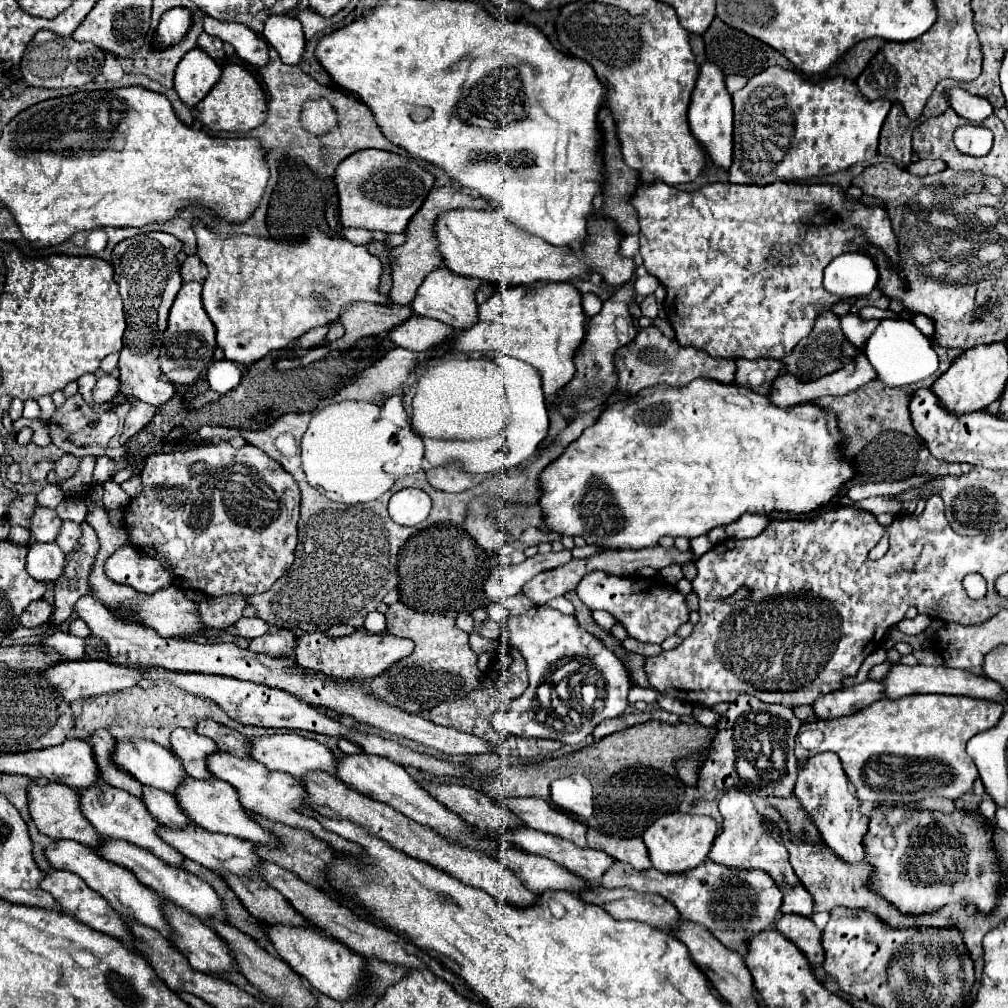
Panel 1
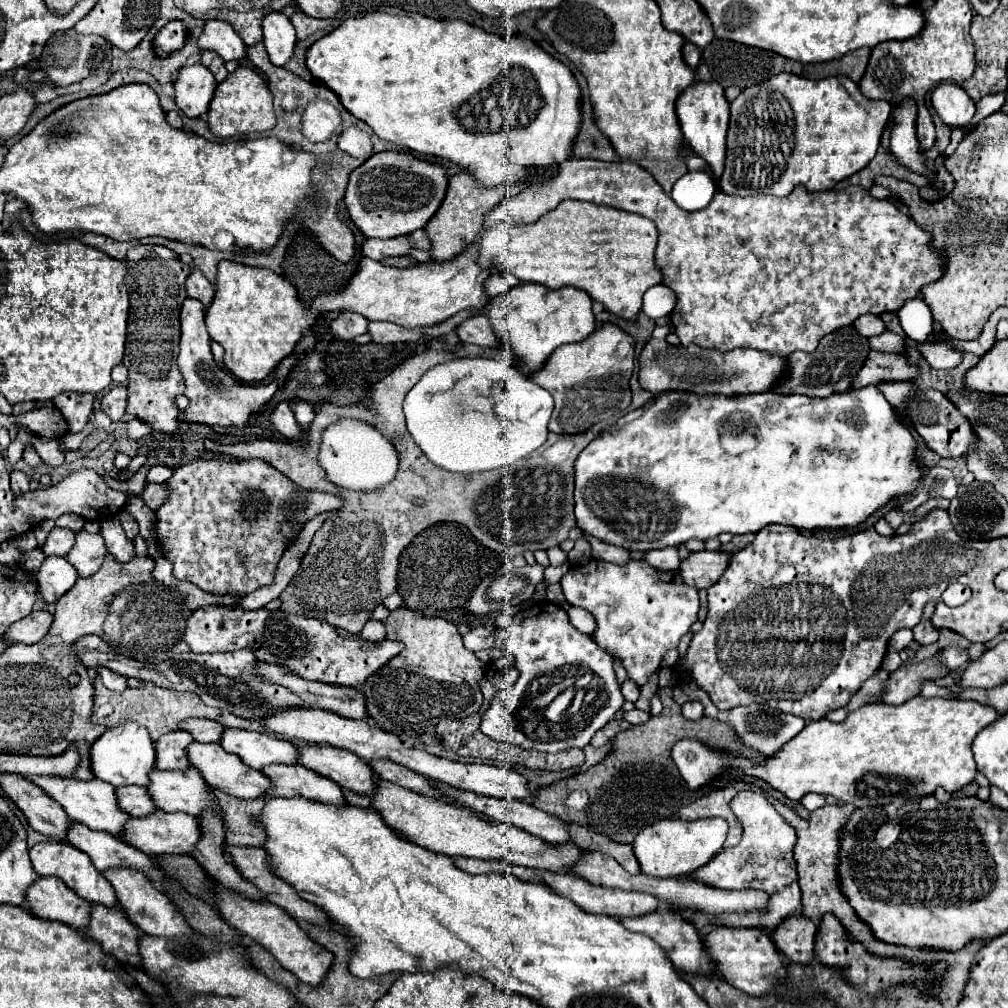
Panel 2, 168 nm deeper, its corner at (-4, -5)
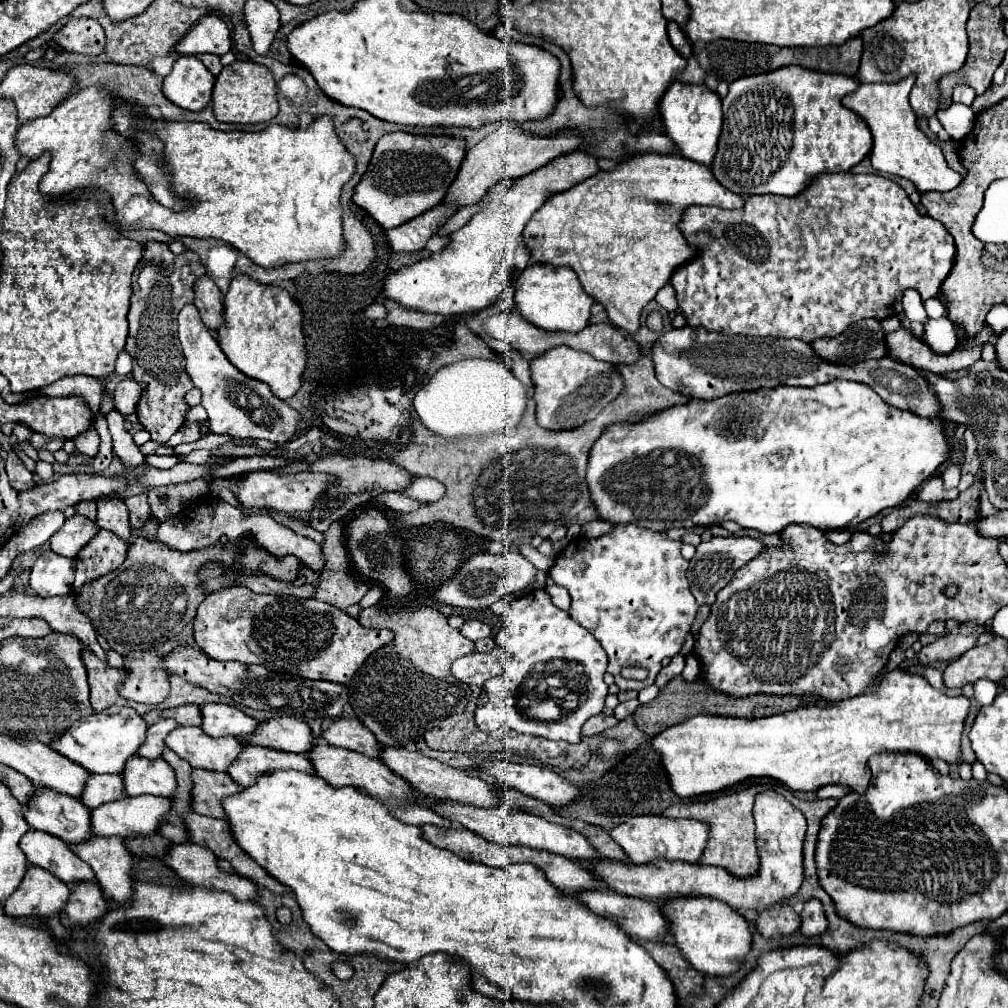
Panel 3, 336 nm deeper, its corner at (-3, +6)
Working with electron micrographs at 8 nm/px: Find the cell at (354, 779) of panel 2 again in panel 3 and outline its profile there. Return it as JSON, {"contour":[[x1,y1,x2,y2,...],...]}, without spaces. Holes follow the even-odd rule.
{"contour":[[271,718,261,722,259,732,245,742,303,756,309,756,309,752,315,748,315,736,311,728,297,718]]}

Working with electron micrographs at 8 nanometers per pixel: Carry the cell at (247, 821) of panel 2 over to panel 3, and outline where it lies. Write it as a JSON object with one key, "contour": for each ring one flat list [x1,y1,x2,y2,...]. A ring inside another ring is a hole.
{"contour":[[195,770,193,772,193,812,227,820,227,814,223,810,223,798,233,796,241,792,241,786,227,774,221,772,207,772,207,770]]}

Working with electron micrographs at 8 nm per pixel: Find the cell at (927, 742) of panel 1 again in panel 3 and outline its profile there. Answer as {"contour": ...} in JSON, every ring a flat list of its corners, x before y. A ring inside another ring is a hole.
{"contour":[[897,668,885,674,885,678,881,680,881,684,877,686,877,692,873,694,863,694,863,696,855,696,849,700,841,700,841,702,833,702,831,708,821,708,817,704,809,704,809,706,799,706,797,710,785,712,785,714,775,714,771,718,763,718,763,720,739,720,739,718,719,718,719,716,697,716,691,720,685,720,677,726,671,726,667,730,663,730,657,738,653,738,653,748,663,756,663,766,669,774,669,782,671,788,681,796,681,798,691,798,691,796,699,796,699,794,707,794,707,792,717,792,717,790,725,790,741,780,747,778,759,778,759,776,769,776,775,778,783,784,787,784,791,790,801,790,801,792,811,792,817,790,821,786,827,784,841,784,847,786,851,792,865,792,867,786,871,784,871,770,869,770,869,758,873,754,881,754,881,752,915,752,923,758,941,758,947,764,959,764,961,762,961,732,965,726,965,718,969,716,969,708,971,708,971,700,967,696,957,696,957,698,949,698,945,694,941,694,939,690,935,690,925,678,917,676,917,674,907,674,905,670]]}

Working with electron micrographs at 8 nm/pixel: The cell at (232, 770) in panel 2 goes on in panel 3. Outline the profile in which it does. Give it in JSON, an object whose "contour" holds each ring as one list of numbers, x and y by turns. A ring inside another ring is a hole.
{"contour":[[179,726,167,736,167,748,187,760,193,768,227,772,243,750,235,738,211,738,201,728]]}

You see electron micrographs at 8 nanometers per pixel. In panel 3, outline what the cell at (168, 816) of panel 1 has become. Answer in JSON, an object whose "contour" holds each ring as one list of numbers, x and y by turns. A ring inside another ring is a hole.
{"contour":[[91,774,91,780,87,784,87,792,83,792,83,804,87,804,87,808,97,808,101,804,107,804,111,800,121,800,125,798,125,782,123,776,115,776,115,774,103,774,103,776,95,776]]}

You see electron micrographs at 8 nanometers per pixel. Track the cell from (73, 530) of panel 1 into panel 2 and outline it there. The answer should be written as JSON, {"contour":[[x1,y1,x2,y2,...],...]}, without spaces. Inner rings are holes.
{"contour":[[86,531,76,533,76,545,68,553,68,561,78,571,80,577,94,575,100,569,100,563,104,561,104,555,108,553,102,535,92,535]]}

